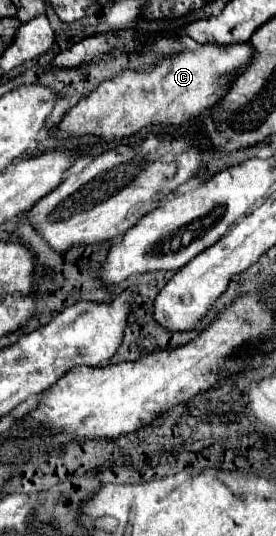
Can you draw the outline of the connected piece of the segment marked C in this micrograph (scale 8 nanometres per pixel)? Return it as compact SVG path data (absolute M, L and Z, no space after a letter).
M200 44L196 50L184 50L172 58L164 58L148 72L124 70L70 108L56 132L62 138L96 136L102 142L112 142L114 138L128 138L150 126L180 126L220 102L228 90L230 74L248 66L252 56L254 50L250 44Z

